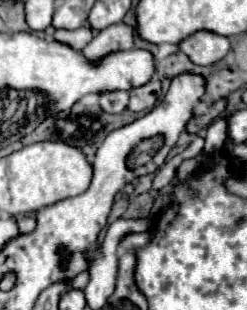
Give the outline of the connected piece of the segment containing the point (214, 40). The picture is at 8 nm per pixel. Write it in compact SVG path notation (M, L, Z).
M198 31L190 39L180 43L180 51L184 51L196 65L212 65L226 57L226 53L230 51L230 41L222 35Z

